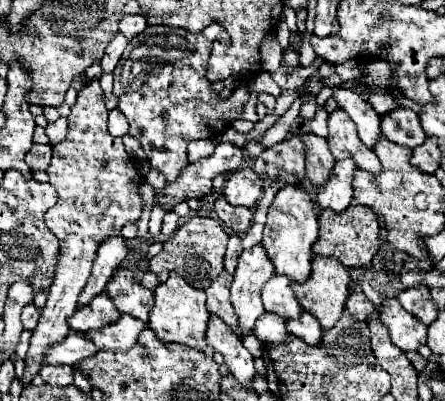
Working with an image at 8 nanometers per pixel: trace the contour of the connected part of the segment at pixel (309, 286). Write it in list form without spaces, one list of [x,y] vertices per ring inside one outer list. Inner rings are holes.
[[[314,255],[310,277],[308,277],[304,283],[292,283],[292,289],[294,289],[296,299],[300,301],[302,309],[310,311],[310,313],[320,321],[320,327],[322,327],[322,329],[330,329],[330,327],[340,319],[340,313],[344,311],[346,299],[348,299],[348,295],[350,295],[348,283],[350,283],[348,269],[346,269],[336,257]]]

